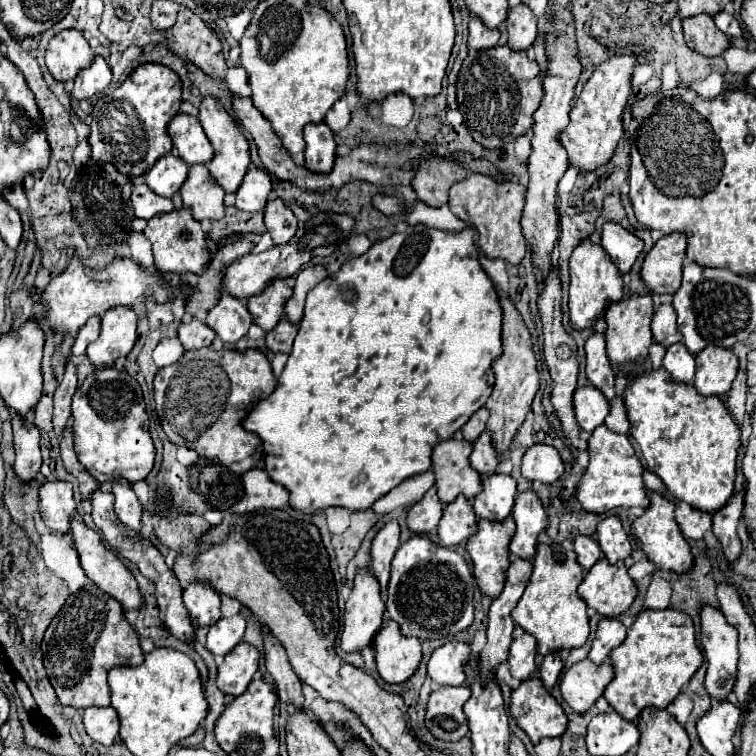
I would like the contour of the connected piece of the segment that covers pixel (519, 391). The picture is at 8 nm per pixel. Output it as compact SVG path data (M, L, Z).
M500 294L500 304L502 304L502 312L504 312L504 320L502 320L504 352L492 364L496 384L494 384L494 390L492 390L492 394L486 402L486 408L490 410L488 430L492 434L492 446L494 446L496 454L502 454L510 448L518 428L522 426L526 414L530 412L532 398L534 398L534 394L538 392L538 386L540 386L540 378L538 378L538 370L536 370L536 358L534 358L534 352L532 352L530 332L528 332L526 324L522 322L522 316L514 308L514 304L502 294Z

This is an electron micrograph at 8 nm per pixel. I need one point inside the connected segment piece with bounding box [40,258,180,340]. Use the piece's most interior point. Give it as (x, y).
(72, 297)

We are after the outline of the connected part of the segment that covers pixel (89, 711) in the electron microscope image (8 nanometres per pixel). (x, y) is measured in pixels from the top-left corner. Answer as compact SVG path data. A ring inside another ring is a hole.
M88 706L84 710L84 726L92 740L108 746L118 738L118 716L112 706Z

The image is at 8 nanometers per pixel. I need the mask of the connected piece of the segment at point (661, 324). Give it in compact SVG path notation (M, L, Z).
M662 304L658 312L652 318L652 336L654 342L668 348L676 342L680 342L680 332L676 330L676 312L672 304Z

